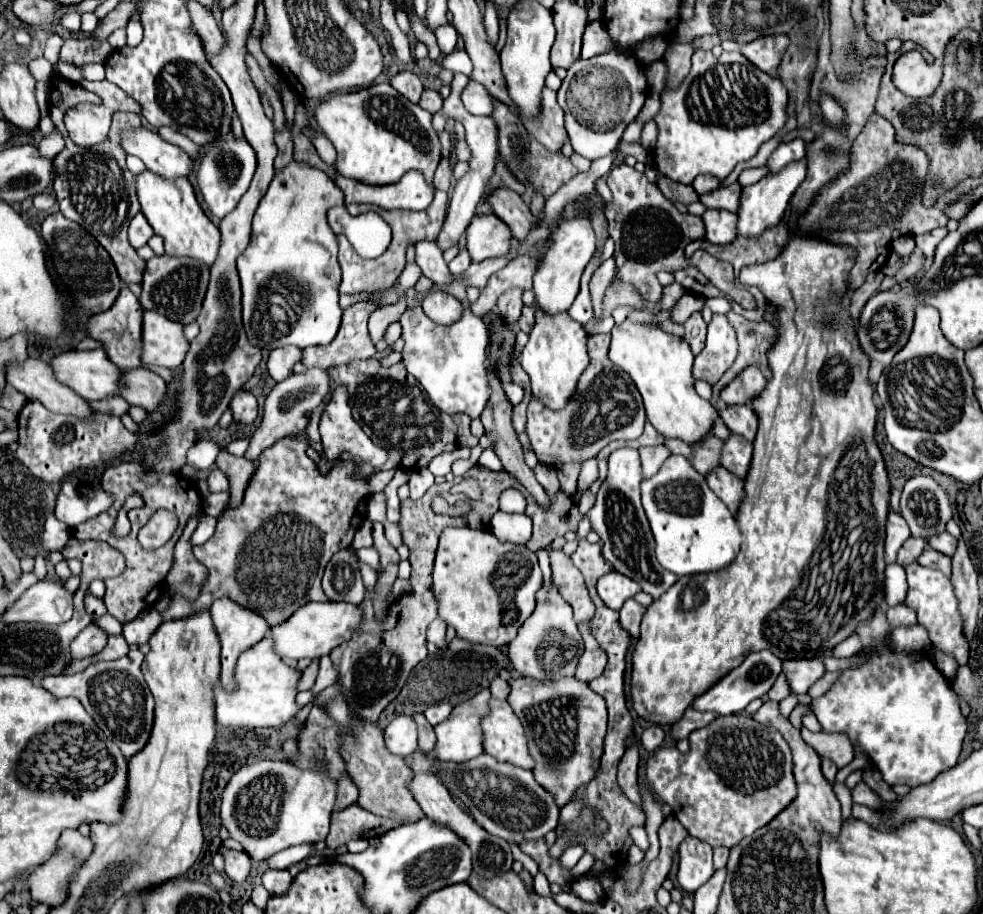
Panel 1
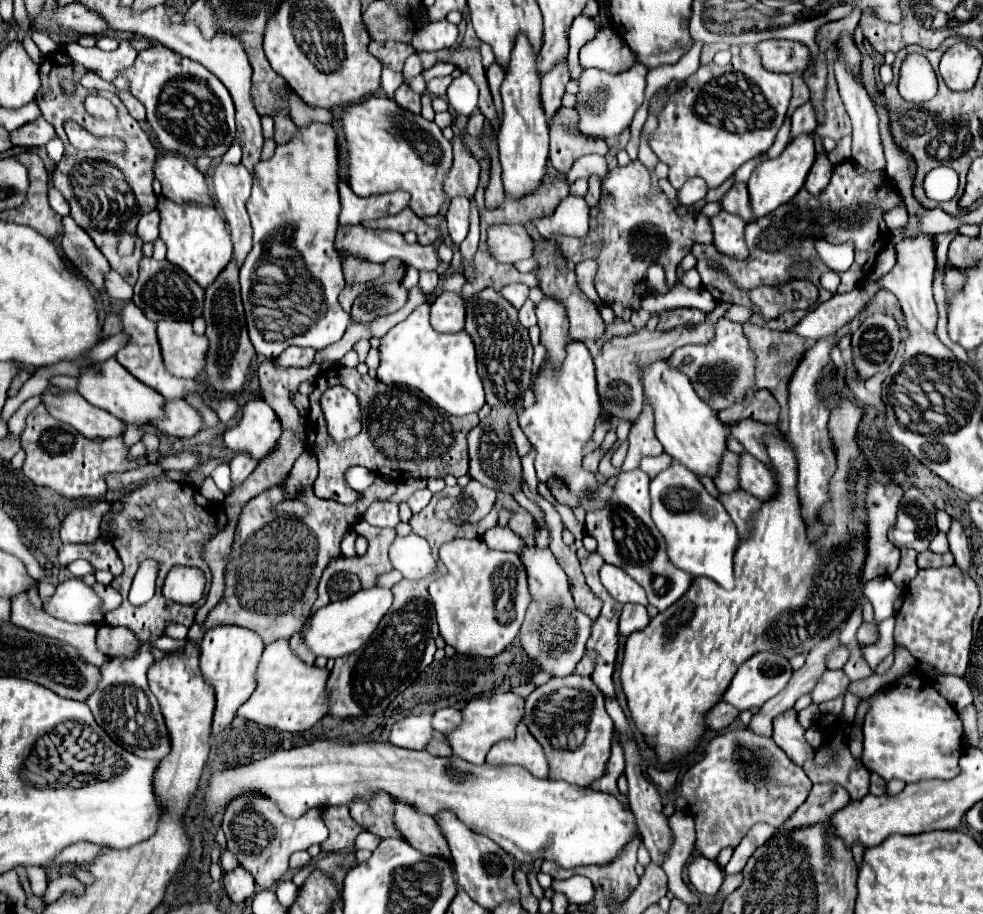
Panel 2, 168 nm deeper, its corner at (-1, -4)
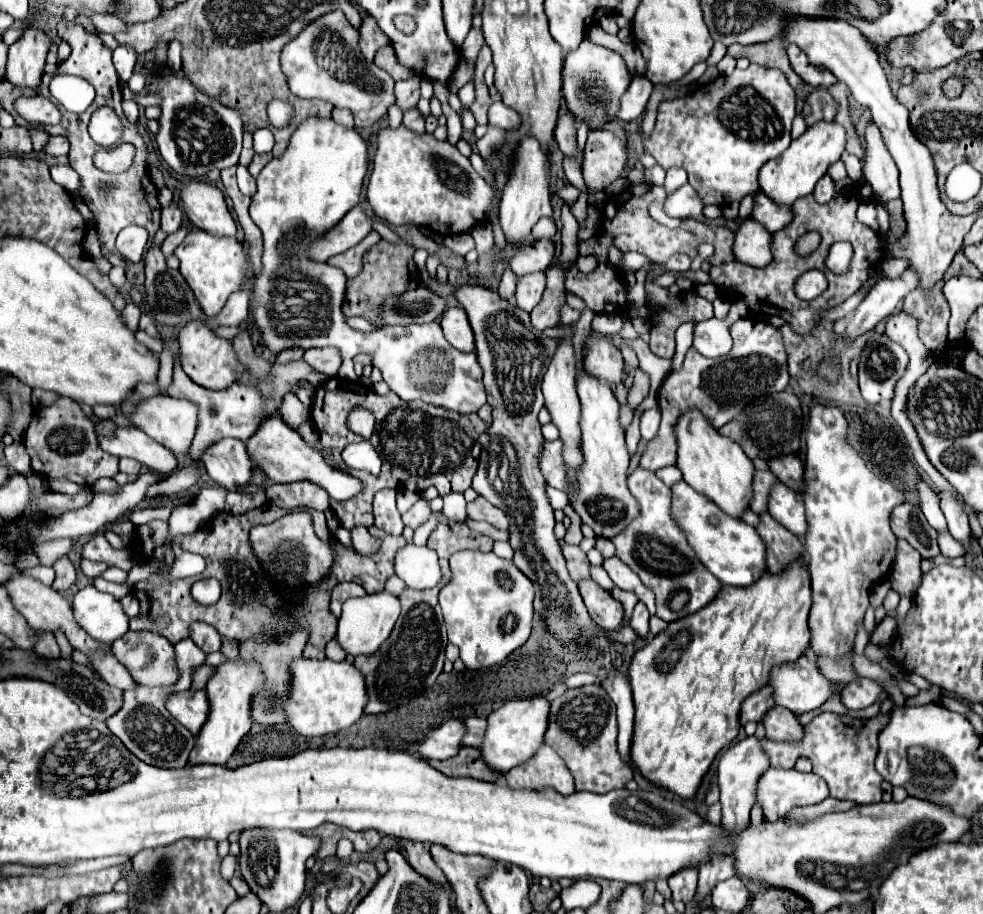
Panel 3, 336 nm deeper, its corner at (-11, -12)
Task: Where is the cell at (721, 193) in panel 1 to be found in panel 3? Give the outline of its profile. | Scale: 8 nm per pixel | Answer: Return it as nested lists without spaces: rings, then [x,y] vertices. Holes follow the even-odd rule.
[[[759,192],[755,196],[755,208],[753,208],[753,220],[761,222],[769,232],[777,232],[779,228],[785,228],[791,222],[791,206],[775,204],[767,194]]]

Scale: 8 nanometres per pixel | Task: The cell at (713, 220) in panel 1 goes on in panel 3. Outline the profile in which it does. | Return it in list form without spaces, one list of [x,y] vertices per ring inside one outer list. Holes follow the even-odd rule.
[[[745,220],[743,224],[739,224],[739,230],[735,232],[735,258],[743,264],[763,268],[773,260],[771,240],[771,232],[767,232],[763,224],[755,220]]]

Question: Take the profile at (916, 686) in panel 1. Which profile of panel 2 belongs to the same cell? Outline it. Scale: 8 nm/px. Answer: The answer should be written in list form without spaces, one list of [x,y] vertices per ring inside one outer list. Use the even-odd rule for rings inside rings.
[[[915,672],[899,676],[889,688],[881,688],[873,696],[867,698],[869,710],[865,714],[865,724],[863,724],[863,758],[861,762],[865,764],[867,770],[877,772],[885,782],[897,778],[903,780],[905,784],[909,782],[919,782],[919,780],[931,780],[931,778],[941,778],[949,780],[959,772],[959,756],[963,752],[963,724],[955,708],[933,688],[931,680],[925,676],[919,676]]]

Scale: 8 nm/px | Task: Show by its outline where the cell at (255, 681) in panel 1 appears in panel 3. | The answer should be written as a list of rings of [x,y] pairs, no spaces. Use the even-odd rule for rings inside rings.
[[[295,658],[291,664],[291,692],[287,704],[283,704],[289,724],[301,736],[325,736],[339,732],[343,728],[353,726],[365,712],[367,706],[367,686],[361,670],[357,670],[347,660],[333,662],[329,658],[323,660],[309,660],[309,658]]]

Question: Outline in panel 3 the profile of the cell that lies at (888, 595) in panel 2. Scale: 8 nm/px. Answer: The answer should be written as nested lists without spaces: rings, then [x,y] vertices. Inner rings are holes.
[[[883,618],[879,622],[879,626],[875,628],[873,636],[871,636],[871,644],[885,646],[885,644],[891,644],[893,638],[895,638],[895,620],[893,618]]]

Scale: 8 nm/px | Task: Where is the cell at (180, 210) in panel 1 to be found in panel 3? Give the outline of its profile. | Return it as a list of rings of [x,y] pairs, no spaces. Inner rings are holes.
[[[193,230],[187,234],[183,244],[175,250],[175,256],[181,262],[181,274],[187,280],[189,288],[193,290],[199,306],[207,316],[217,316],[221,308],[225,306],[227,298],[241,290],[245,284],[245,268],[247,268],[247,258],[243,254],[241,244],[237,238],[217,238],[211,236],[203,230]]]

